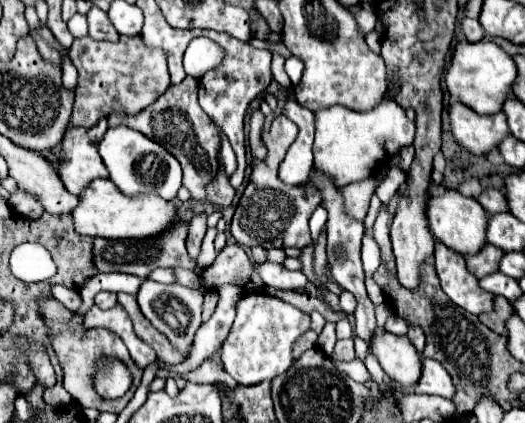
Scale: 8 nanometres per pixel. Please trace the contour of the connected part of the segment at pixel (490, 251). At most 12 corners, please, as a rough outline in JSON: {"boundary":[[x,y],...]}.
{"boundary":[[486,244],[466,264],[476,278],[498,272],[504,252]]}

